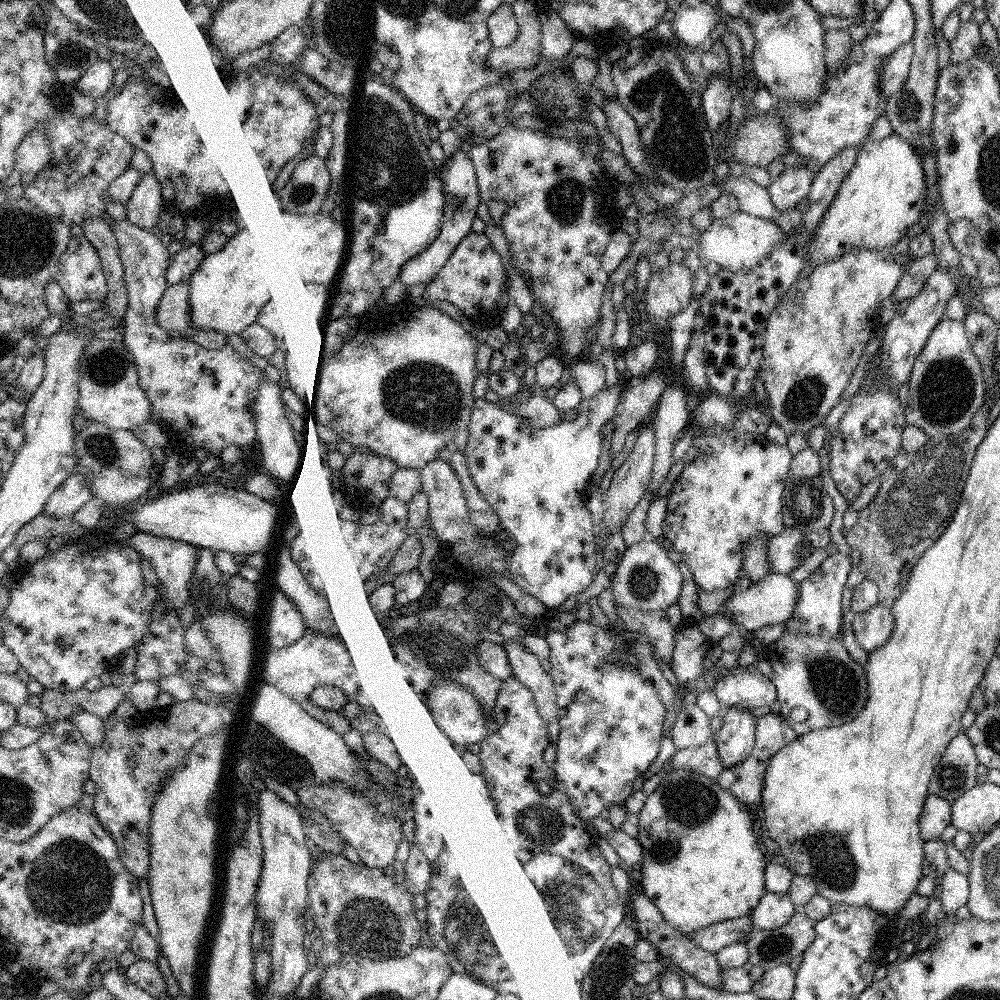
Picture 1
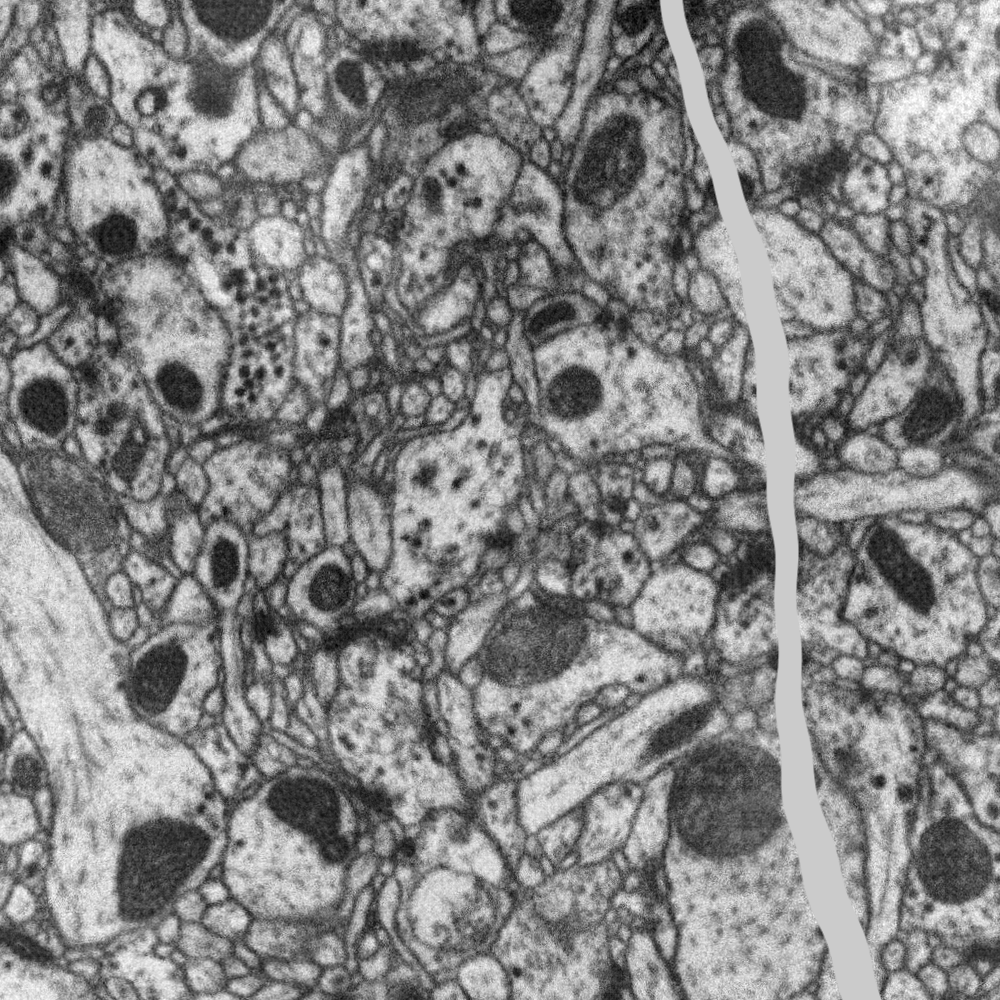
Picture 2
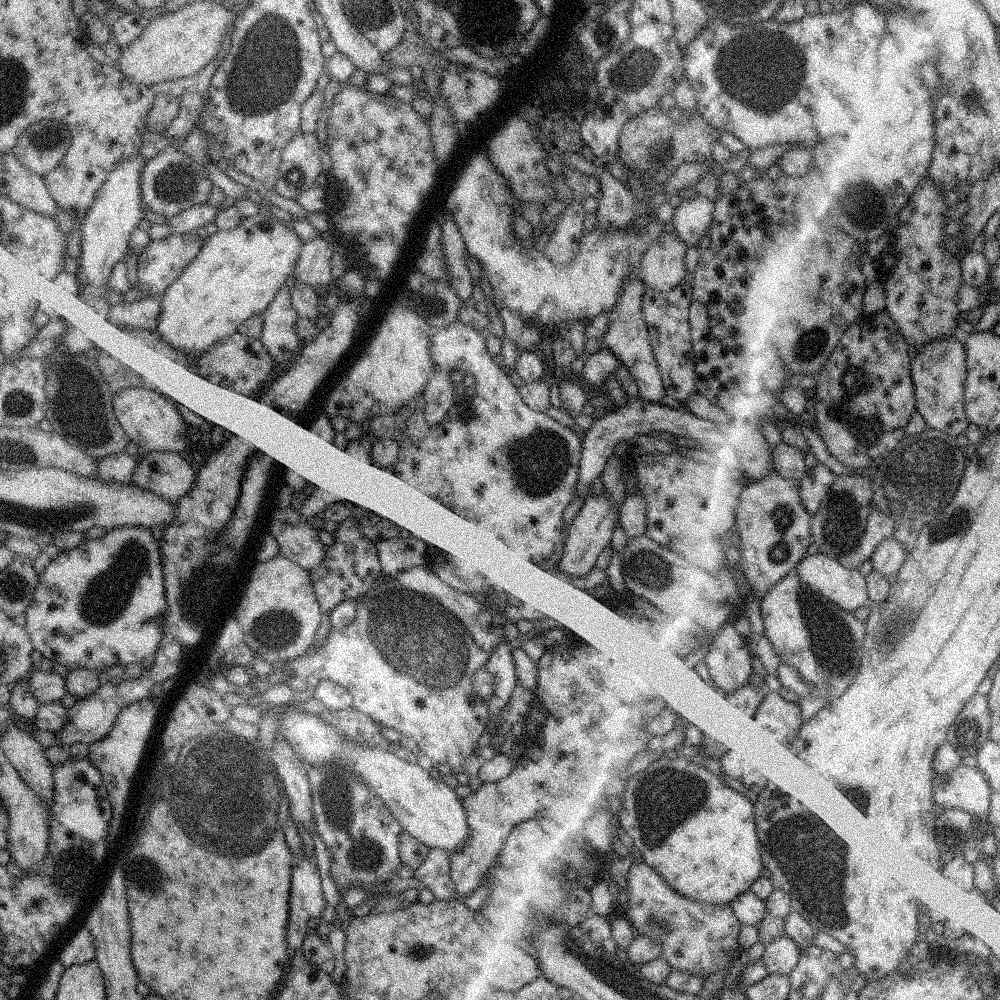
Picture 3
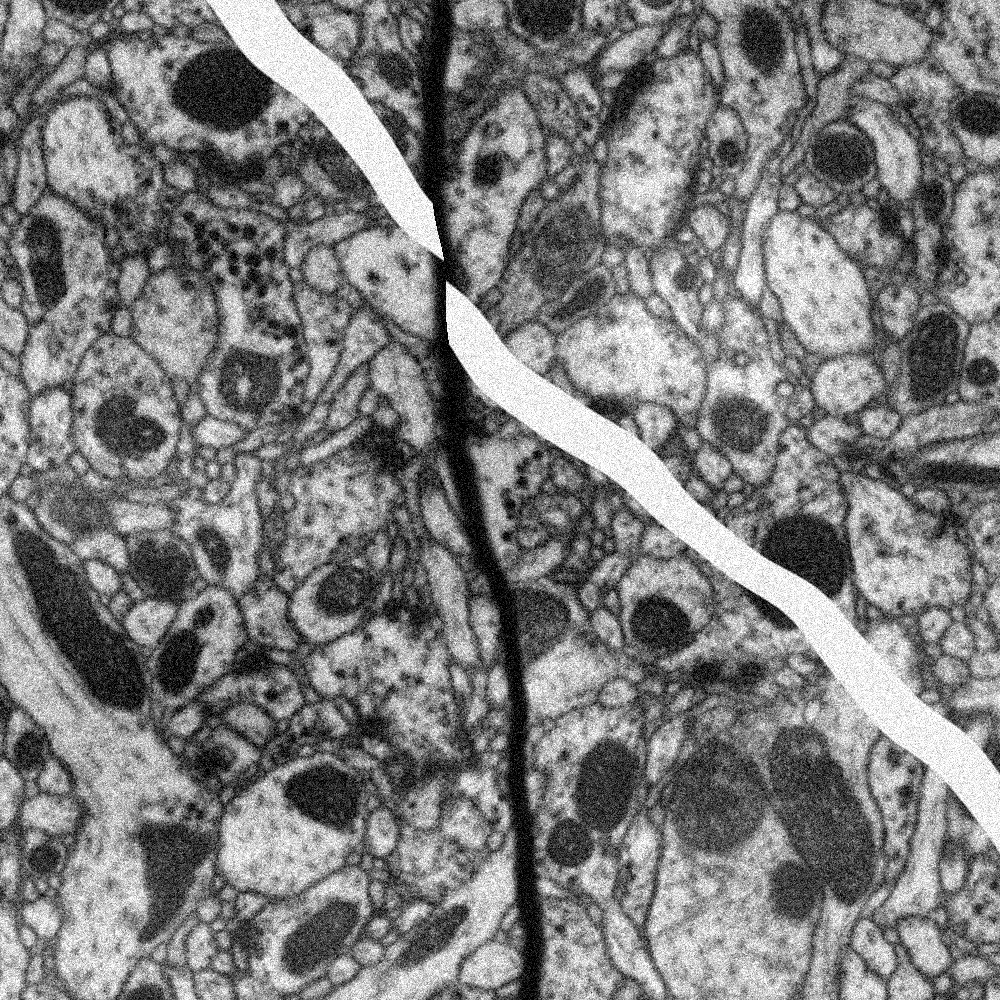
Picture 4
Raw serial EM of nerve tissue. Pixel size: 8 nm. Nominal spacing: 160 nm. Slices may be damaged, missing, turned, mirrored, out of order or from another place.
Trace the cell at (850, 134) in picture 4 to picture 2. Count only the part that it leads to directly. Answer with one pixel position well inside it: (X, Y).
(865, 185)

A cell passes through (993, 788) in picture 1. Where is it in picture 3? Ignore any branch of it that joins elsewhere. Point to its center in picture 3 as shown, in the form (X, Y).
(964, 788)

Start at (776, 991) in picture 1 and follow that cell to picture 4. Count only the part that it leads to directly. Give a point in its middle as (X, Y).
(201, 948)

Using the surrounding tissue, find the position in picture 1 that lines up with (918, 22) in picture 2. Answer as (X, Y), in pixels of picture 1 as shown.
(94, 37)

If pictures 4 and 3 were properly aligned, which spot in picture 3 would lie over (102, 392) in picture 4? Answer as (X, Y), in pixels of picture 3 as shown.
(888, 356)

